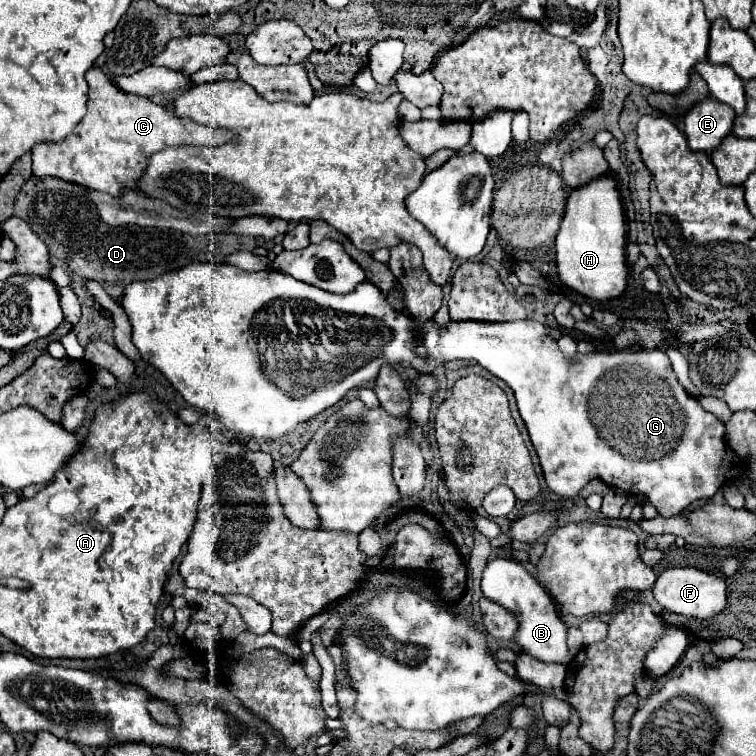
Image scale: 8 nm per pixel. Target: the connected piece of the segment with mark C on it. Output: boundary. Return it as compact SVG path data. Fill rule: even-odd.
M92 66L86 72L86 80L90 86L88 94L88 112L78 122L74 132L66 136L62 142L40 142L32 148L32 170L36 176L56 176L66 182L78 182L86 188L94 188L100 192L108 192L112 196L120 196L120 188L136 188L136 180L144 172L146 158L150 152L162 150L166 146L186 146L186 144L202 144L202 146L220 146L232 140L228 130L218 130L210 126L202 126L192 122L190 118L176 118L170 108L158 106L152 100L136 94L126 94L120 90L98 66Z

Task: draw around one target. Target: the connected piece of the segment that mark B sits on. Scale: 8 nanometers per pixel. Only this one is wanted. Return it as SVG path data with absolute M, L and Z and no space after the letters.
M496 558L488 562L482 574L482 592L492 602L498 602L512 614L516 614L520 628L514 636L514 640L522 646L522 652L532 654L534 658L540 658L542 662L556 662L556 664L568 664L568 644L566 644L566 626L562 624L556 606L552 606L552 600L548 598L546 590L536 582L536 578L518 562Z

